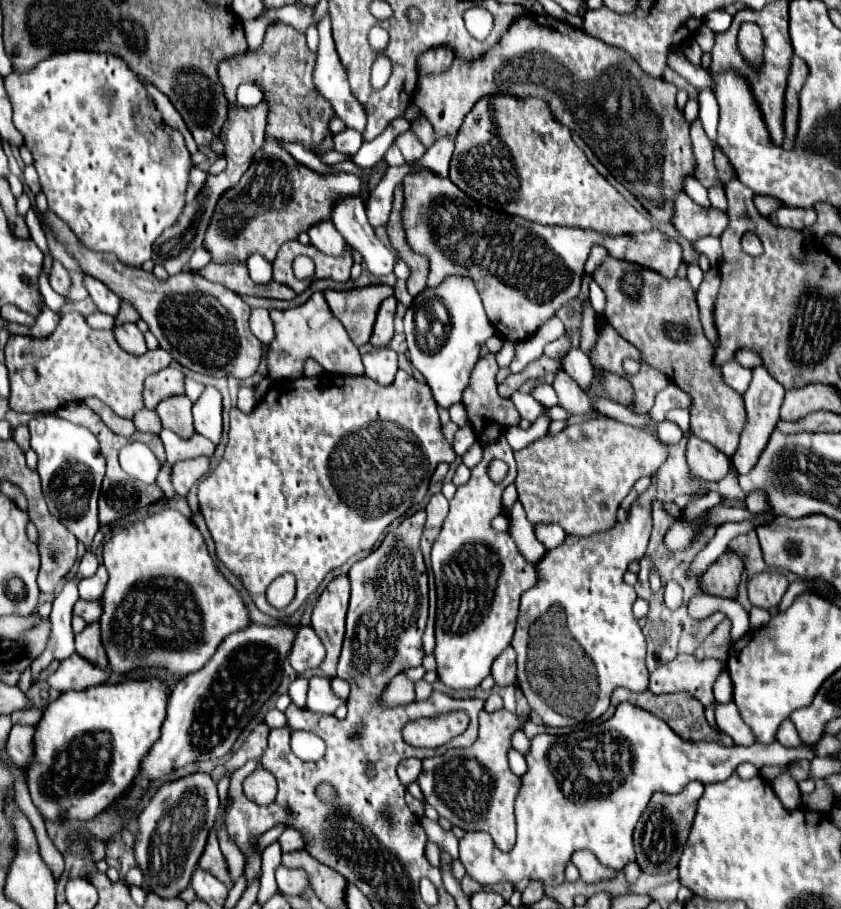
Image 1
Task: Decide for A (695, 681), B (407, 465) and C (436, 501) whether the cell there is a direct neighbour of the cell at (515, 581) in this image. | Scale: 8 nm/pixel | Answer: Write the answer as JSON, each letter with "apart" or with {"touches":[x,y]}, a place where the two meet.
{"A":"apart","B":"apart","C":{"touches":[442,524]}}

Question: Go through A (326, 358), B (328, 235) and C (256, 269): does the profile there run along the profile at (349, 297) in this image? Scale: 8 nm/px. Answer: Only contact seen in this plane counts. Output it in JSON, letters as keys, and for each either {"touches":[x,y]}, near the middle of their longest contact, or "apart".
{"A":{"touches":[338,320]},"B":"apart","C":"apart"}

